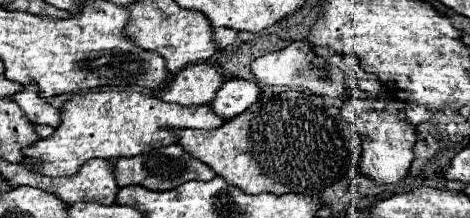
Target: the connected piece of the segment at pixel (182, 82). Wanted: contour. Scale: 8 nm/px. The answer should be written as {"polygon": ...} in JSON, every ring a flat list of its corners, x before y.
{"polygon":[[195,63,179,71,173,81,155,91,155,97,179,105,205,105,215,97,215,87,219,87,223,79,225,77,221,77,213,65]]}

